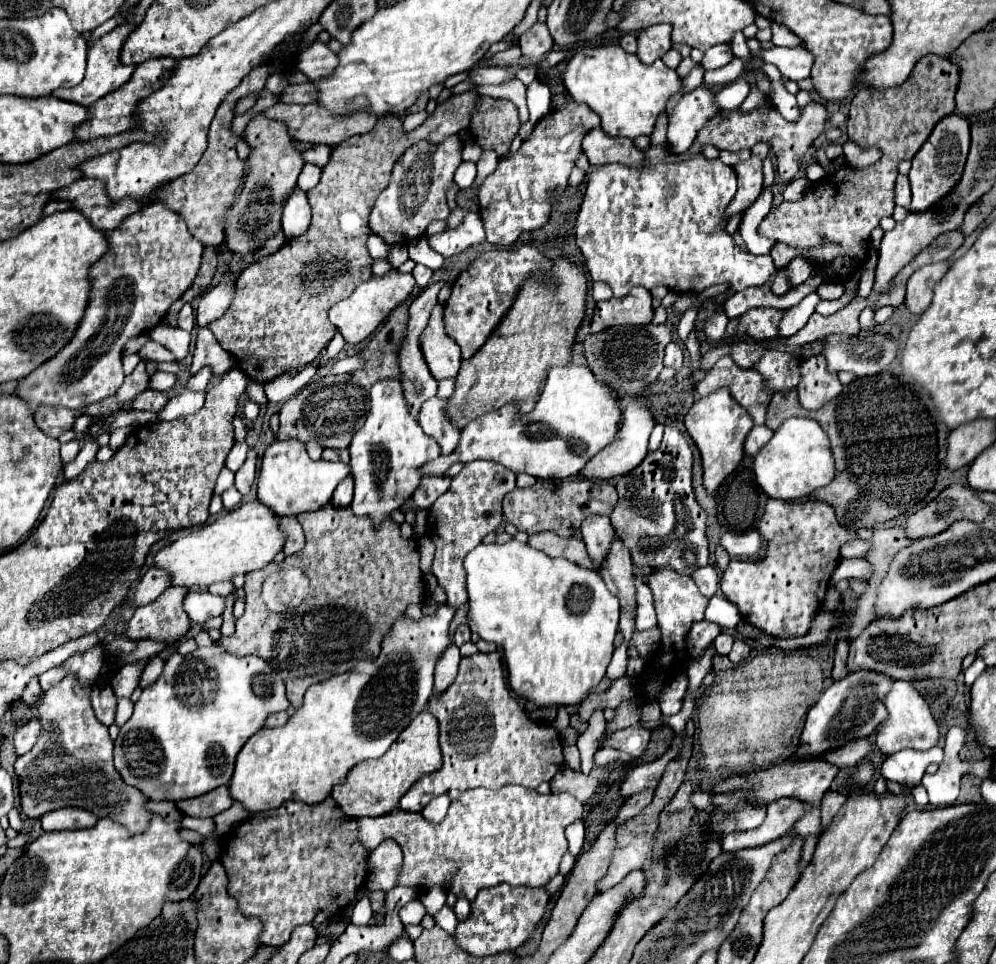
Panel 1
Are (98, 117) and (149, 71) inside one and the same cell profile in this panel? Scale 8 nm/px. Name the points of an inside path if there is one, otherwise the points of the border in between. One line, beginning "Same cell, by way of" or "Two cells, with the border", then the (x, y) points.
Same cell, by way of (109, 114), (130, 87), (137, 75)

